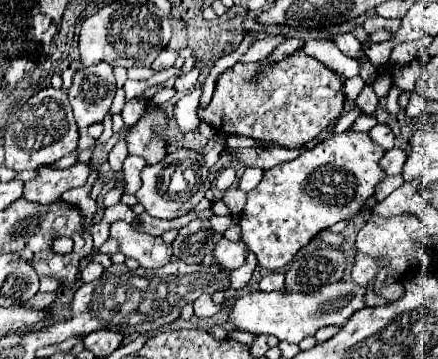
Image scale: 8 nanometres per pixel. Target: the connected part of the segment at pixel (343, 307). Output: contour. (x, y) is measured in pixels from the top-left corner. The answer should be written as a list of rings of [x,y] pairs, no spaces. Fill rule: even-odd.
[[[339,281],[333,285],[325,285],[319,291],[311,293],[285,293],[285,291],[255,291],[245,293],[229,309],[227,321],[233,323],[235,331],[249,331],[255,335],[275,335],[279,341],[301,343],[301,339],[315,335],[317,329],[327,325],[345,325],[349,317],[363,309],[365,289],[353,281]]]

